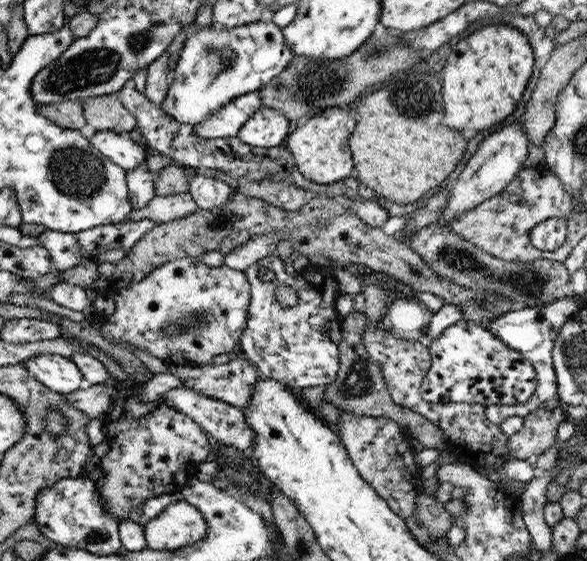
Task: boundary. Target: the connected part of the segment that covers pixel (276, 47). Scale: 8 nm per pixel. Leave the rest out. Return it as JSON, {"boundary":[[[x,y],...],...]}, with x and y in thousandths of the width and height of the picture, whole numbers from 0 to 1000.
{"boundary":[[[458,34],[385,52],[378,45],[346,50],[313,75],[286,169],[273,184],[276,198],[329,225],[395,176],[445,160],[487,123],[501,100],[479,48]]]}

